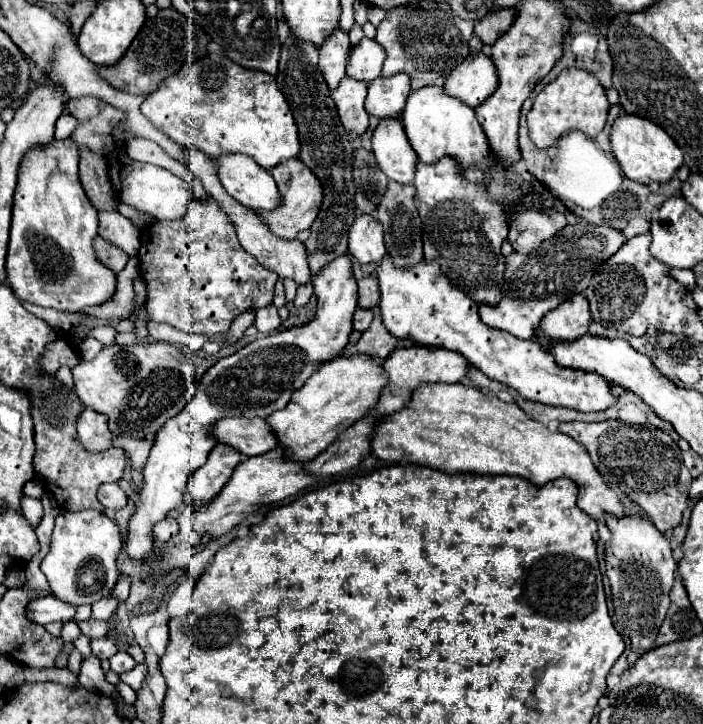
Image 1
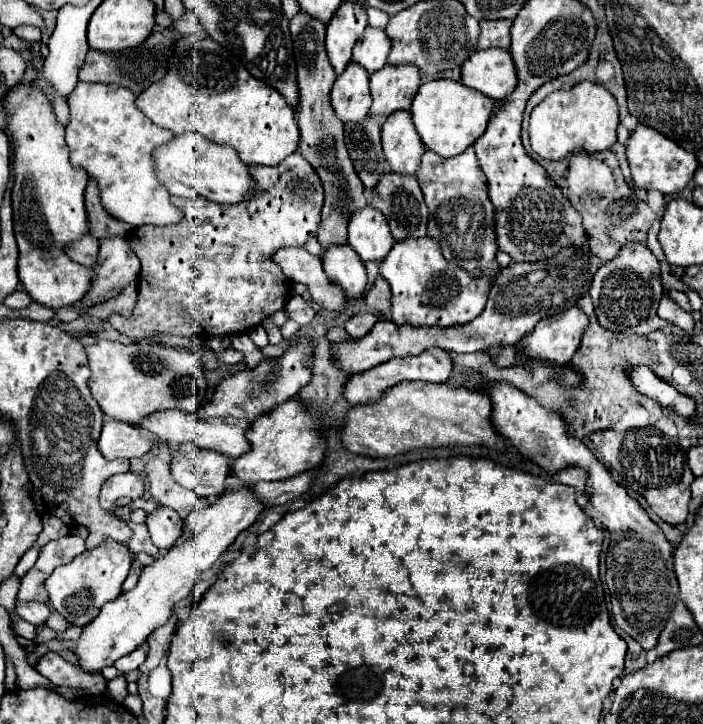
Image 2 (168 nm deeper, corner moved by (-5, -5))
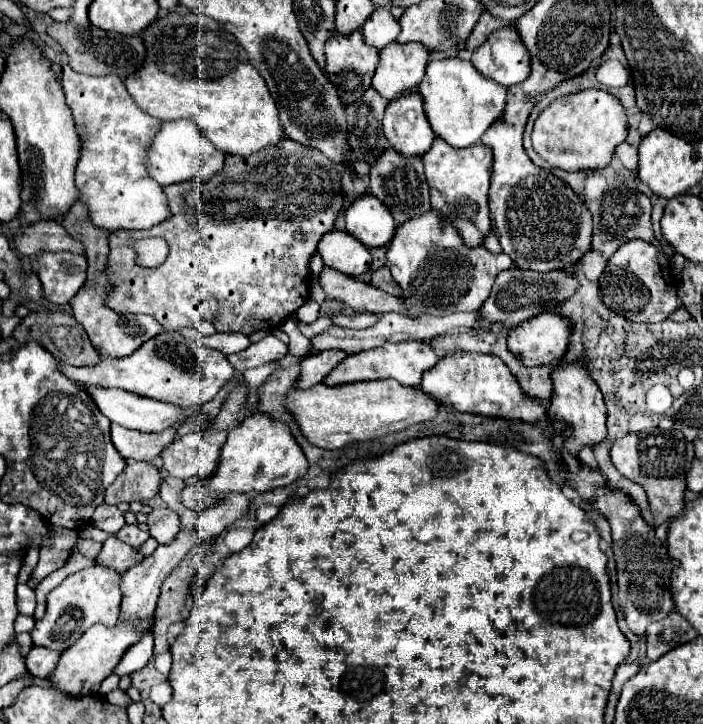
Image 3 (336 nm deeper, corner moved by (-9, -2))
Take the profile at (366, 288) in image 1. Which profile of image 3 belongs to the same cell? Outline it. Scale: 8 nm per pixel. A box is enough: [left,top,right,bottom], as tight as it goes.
[370,266,400,296]

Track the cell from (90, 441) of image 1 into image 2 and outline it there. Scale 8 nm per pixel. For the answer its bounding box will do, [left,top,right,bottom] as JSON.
[98,421,154,459]

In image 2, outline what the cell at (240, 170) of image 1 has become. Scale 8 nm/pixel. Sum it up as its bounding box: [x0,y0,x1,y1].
[154,133,256,203]

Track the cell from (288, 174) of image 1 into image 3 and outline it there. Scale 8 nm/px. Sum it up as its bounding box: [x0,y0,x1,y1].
[108,138,344,336]

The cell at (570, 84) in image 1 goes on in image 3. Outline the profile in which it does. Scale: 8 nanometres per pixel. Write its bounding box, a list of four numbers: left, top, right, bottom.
[532,90,628,172]

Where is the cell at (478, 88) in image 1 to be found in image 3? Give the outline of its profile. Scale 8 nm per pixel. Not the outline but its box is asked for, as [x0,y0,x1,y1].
[472,26,530,88]

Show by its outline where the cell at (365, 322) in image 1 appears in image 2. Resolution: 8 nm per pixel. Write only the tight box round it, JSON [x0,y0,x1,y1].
[344,313,380,339]

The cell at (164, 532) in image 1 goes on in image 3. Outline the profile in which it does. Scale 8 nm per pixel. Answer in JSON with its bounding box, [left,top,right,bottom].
[148,508,180,544]

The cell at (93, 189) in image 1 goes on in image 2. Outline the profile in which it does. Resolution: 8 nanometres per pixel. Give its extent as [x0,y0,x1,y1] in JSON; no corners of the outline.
[86,179,132,239]

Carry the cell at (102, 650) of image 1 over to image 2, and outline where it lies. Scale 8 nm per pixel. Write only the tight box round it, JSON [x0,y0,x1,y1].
[27,545,198,673]

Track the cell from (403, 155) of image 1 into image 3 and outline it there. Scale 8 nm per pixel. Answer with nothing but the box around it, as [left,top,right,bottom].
[382,94,436,156]

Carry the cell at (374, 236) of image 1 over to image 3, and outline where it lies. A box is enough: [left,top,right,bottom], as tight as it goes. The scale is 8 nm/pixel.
[344,194,398,248]

